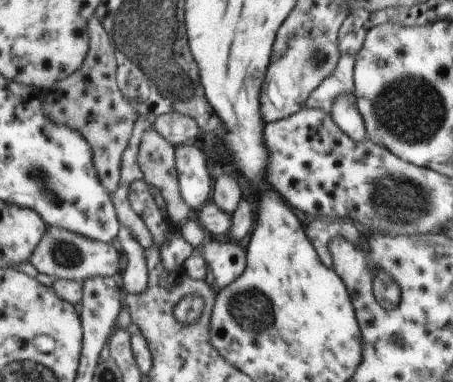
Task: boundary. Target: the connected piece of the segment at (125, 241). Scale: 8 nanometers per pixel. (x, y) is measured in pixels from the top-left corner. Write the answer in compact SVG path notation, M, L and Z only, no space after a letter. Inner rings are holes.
M123 225L118 238L125 253L128 254L128 266L122 276L125 289L127 293L139 295L147 289L147 283L149 283L145 248L137 243L137 239L133 237L133 231L127 225Z

